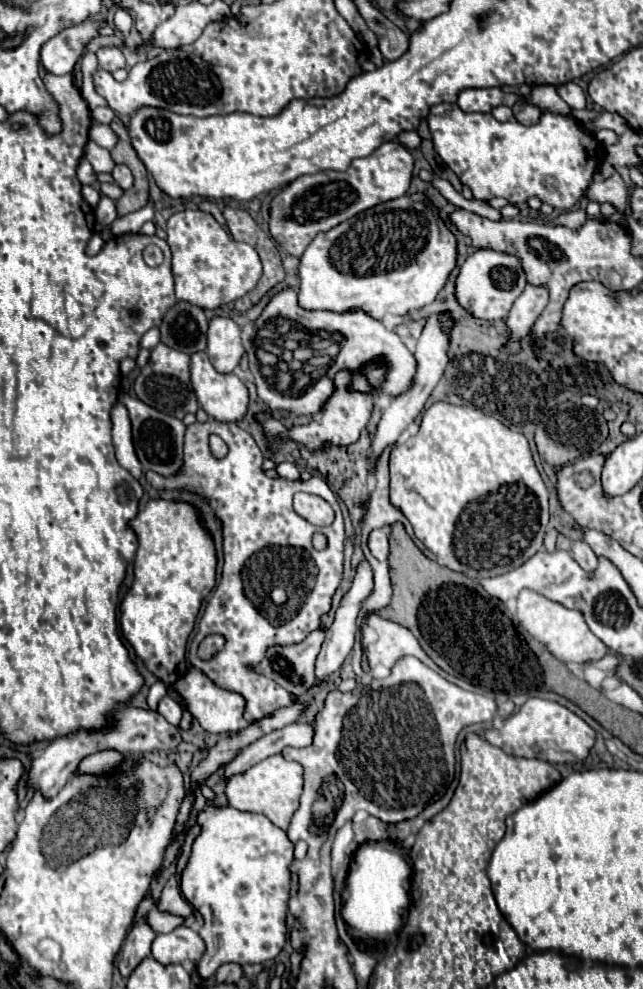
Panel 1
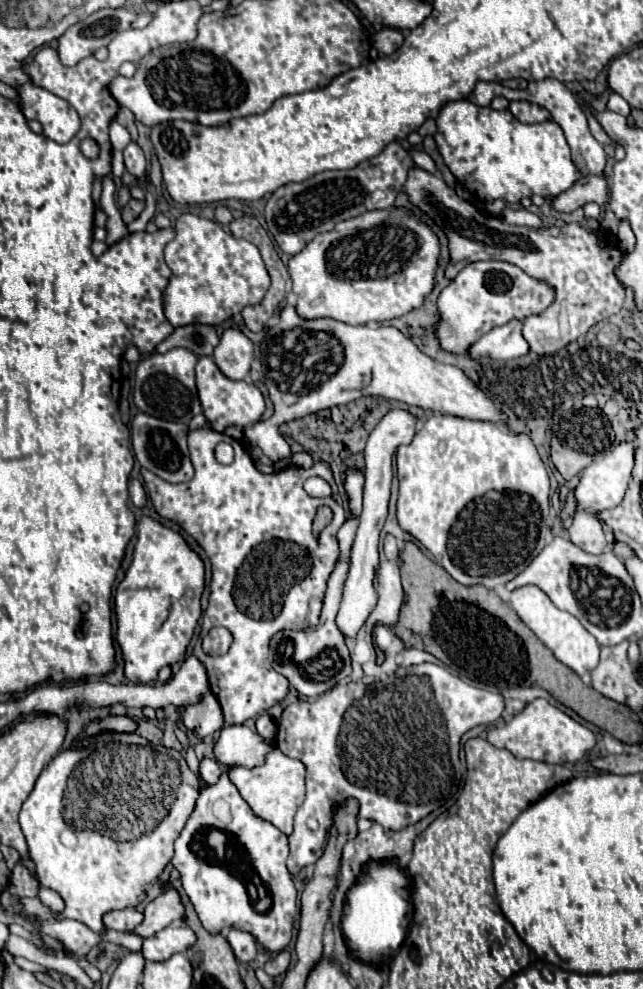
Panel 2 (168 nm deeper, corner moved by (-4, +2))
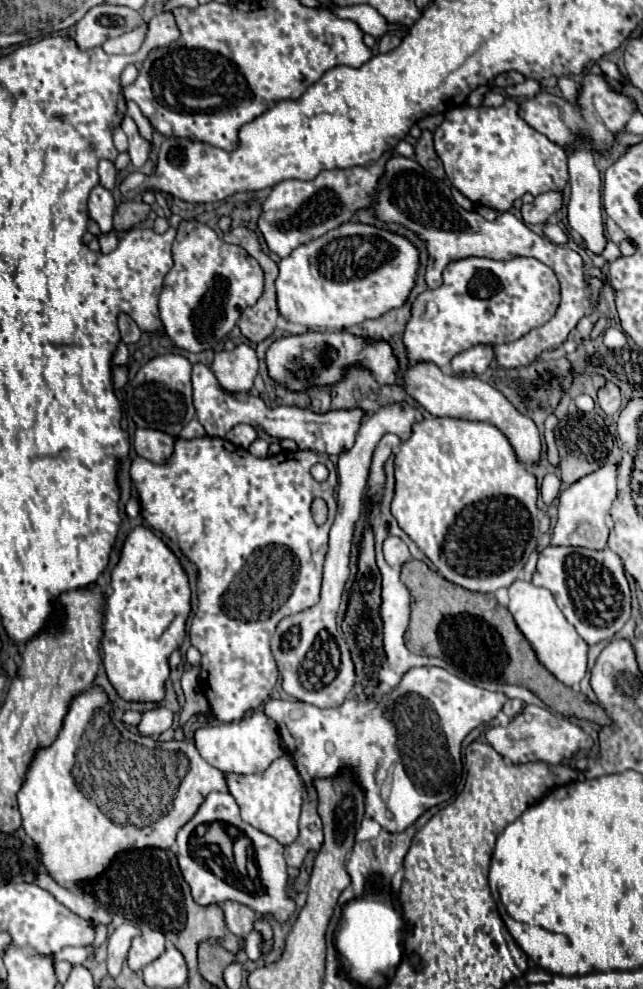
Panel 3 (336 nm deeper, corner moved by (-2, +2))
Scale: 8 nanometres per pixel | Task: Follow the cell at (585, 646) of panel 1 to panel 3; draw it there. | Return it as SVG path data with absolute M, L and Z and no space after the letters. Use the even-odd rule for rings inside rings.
M514 580L508 592L510 592L508 610L514 616L516 626L536 652L540 664L550 674L554 674L562 684L576 686L584 678L588 668L588 644L580 638L576 628L564 618L562 610L556 606L554 596L546 588L538 588L526 580Z

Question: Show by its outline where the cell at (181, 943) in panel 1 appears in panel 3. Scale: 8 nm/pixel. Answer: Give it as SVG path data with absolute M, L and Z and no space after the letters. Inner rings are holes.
M144 930L140 936L136 936L136 940L132 940L126 962L132 972L138 972L146 964L156 960L164 950L166 950L164 934L156 930Z

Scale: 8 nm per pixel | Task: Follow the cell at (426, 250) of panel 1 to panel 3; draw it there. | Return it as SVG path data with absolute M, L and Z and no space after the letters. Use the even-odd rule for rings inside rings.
M346 222L296 248L278 264L276 304L286 322L306 330L346 328L400 308L414 288L418 250L402 236L366 224Z

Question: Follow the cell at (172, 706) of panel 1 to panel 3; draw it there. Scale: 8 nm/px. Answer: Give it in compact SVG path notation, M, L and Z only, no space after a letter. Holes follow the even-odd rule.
M157 706L143 714L138 726L142 730L142 735L150 736L150 734L156 734L156 732L164 732L171 728L172 724L173 713L164 706Z

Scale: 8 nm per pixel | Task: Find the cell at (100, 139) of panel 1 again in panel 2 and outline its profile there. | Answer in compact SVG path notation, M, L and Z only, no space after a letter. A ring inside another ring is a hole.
M116 120L110 122L110 144L114 150L124 150L130 144L130 134L124 126L120 126Z

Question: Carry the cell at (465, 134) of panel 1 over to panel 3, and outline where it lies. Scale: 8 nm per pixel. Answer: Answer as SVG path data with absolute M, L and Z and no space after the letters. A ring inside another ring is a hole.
M506 98L506 102L498 108L454 108L446 114L444 122L434 130L434 150L442 160L446 178L456 186L468 200L476 206L488 206L496 212L508 212L516 198L522 198L526 192L532 196L562 190L568 182L568 156L566 152L550 142L544 134L536 132L518 116L518 102L514 98Z

